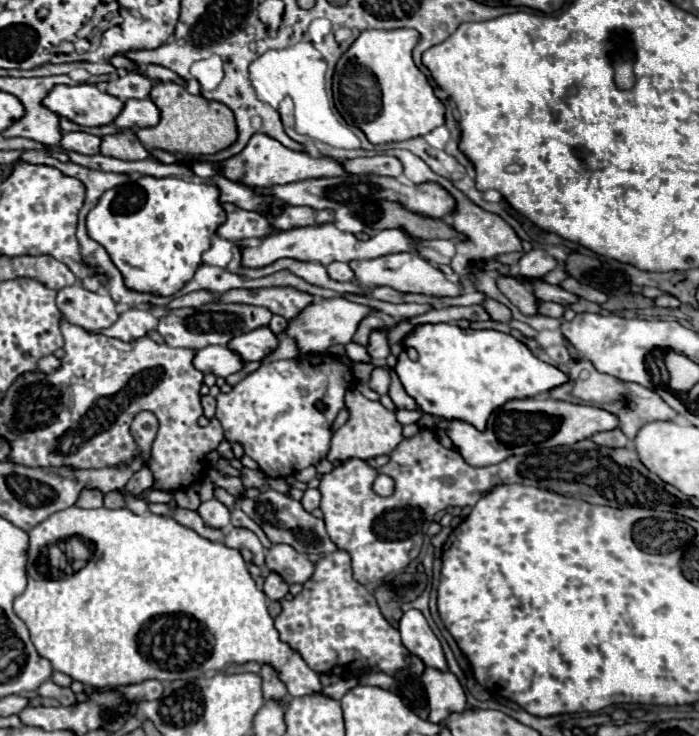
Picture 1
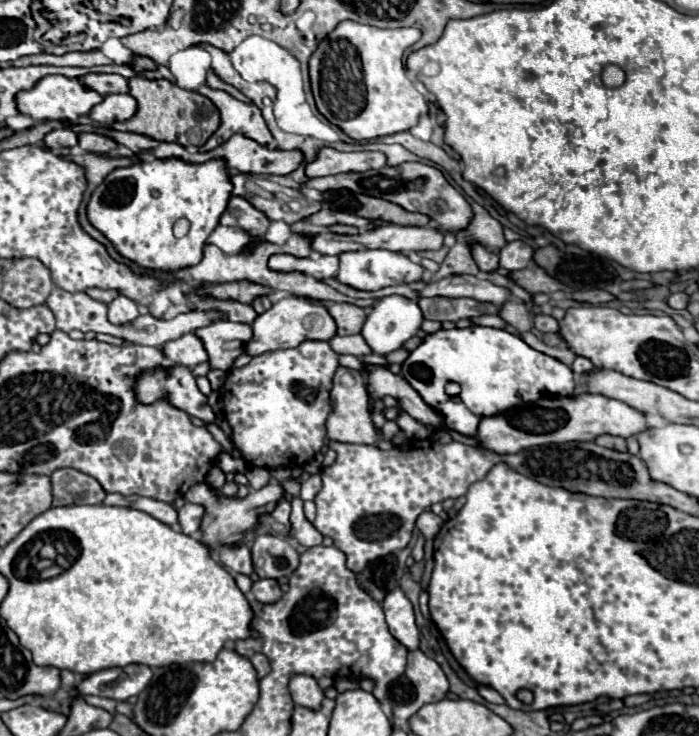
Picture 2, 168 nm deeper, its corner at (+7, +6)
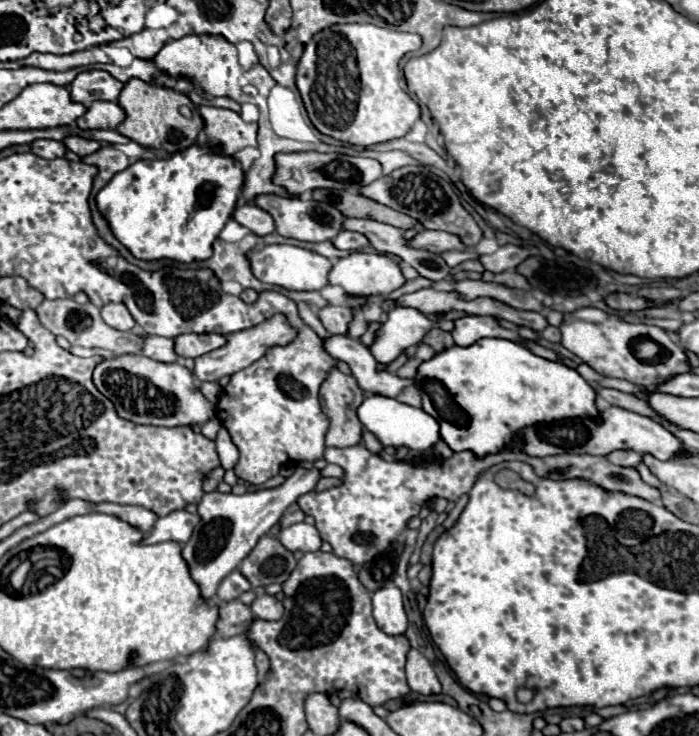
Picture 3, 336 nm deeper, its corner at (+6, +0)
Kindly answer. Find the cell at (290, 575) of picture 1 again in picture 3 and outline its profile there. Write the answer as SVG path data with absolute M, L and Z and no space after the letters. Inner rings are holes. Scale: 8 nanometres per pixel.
M263 536L263 540L259 540L259 544L243 560L239 570L247 580L253 578L255 586L269 586L273 582L283 584L295 566L297 562L293 552L289 552L277 538Z

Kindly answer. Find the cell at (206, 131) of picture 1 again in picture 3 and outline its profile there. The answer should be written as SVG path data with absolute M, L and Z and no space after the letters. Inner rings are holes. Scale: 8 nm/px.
M137 78L125 84L119 96L119 104L127 112L127 118L117 126L117 130L145 148L163 148L167 152L179 152L193 146L197 142L199 132L205 128L205 120L201 118L197 106L189 100L187 94L175 92L171 88L155 88Z

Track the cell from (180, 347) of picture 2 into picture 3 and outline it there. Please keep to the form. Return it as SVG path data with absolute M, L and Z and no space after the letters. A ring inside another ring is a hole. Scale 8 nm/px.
M145 336L143 356L153 358L157 362L167 362L167 364L179 360L179 356L175 352L175 340L163 338L163 336Z

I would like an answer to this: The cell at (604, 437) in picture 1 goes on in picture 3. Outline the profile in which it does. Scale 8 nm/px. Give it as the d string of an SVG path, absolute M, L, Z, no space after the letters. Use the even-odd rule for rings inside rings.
M615 450L615 452L607 454L607 460L611 460L611 464L619 464L619 466L637 466L641 462L641 456L631 450Z

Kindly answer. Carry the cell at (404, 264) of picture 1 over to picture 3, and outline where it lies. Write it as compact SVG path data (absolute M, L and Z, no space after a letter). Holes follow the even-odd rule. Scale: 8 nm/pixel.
M353 252L333 266L329 282L341 286L349 296L387 296L407 280L393 258L385 254Z

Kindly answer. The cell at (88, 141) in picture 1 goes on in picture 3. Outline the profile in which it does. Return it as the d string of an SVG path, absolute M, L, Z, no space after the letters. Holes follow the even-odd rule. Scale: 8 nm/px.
M35 140L31 144L31 148L33 148L33 154L37 154L41 158L47 158L47 160L61 158L67 152L65 144L63 142L57 142L57 140Z

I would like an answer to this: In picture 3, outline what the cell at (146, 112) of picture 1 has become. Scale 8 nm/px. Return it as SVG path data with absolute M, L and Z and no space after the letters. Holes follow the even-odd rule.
M93 102L85 116L77 120L81 130L117 128L125 120L125 110L117 102Z

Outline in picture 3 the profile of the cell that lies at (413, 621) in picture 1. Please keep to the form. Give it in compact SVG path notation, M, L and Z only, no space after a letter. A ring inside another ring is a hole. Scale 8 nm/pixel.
M392 580L373 594L373 618L377 626L389 636L407 632L409 620L403 608L403 594Z

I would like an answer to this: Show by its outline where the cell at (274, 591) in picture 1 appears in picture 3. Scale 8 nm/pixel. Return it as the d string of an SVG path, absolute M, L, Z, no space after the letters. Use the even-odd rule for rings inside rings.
M269 594L257 596L251 604L251 610L261 620L279 620L279 616L283 616L283 604L275 596L269 596Z

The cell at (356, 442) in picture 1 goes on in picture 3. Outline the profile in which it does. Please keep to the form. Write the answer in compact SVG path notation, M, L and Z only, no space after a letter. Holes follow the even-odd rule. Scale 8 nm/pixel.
M333 368L327 380L321 384L323 412L329 416L327 446L347 448L361 442L363 424L357 418L357 408L363 402L363 392L351 374L343 374Z

